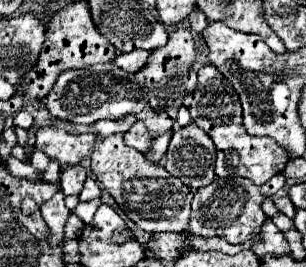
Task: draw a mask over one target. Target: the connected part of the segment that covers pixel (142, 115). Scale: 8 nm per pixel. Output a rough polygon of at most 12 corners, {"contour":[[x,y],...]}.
{"contour":[[177,28],[127,80],[105,68],[63,72],[45,98],[59,120],[135,114],[153,136],[173,130],[195,64]]}

